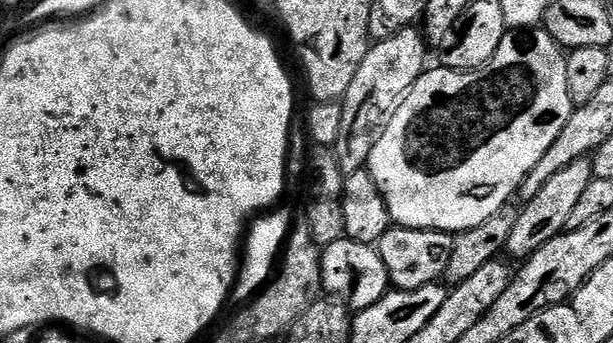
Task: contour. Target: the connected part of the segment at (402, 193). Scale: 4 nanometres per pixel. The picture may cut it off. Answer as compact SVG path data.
M513 29L505 34L495 57L491 57L489 64L480 71L452 71L440 65L434 66L434 71L433 68L426 69L419 81L415 81L411 93L407 93L403 105L399 105L395 117L391 117L391 121L377 136L377 143L371 149L371 157L367 164L371 177L375 177L375 185L379 185L379 193L383 193L387 201L390 220L399 227L460 233L475 229L483 225L487 217L495 217L499 212L506 210L508 203L505 202L520 192L521 182L527 177L527 173L531 173L531 169L539 165L543 153L547 153L547 149L551 149L551 144L555 142L555 137L563 133L563 125L567 125L571 113L575 110L571 93L567 93L565 57L566 52L544 29Z

